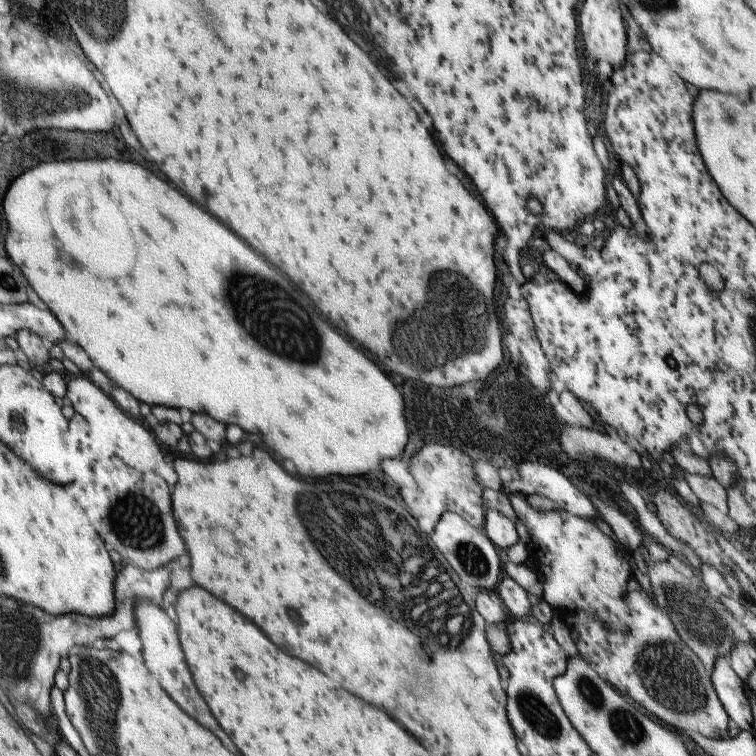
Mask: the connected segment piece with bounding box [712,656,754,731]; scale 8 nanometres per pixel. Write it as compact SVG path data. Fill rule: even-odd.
M720 657L712 670L712 685L720 703L728 716L740 729L750 731L754 728L754 718L742 681L730 666L727 657Z

